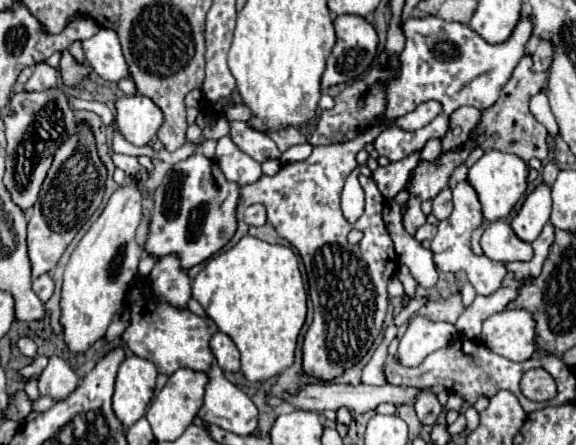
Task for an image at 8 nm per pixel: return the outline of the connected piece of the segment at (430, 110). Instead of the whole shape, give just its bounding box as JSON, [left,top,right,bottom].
[241,101,439,383]

